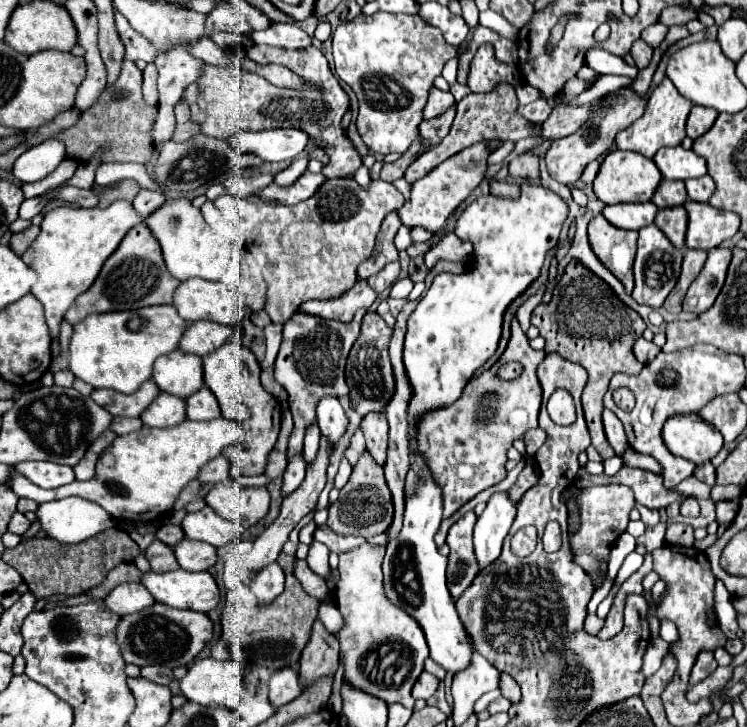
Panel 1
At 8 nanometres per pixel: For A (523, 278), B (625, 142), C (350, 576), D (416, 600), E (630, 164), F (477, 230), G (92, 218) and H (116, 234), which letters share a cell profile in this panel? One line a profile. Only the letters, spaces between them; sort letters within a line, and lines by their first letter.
A F
B
C
D
E
G H

